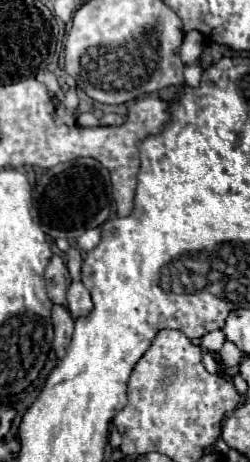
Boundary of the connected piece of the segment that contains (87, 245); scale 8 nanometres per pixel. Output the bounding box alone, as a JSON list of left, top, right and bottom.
[77,228,101,252]

